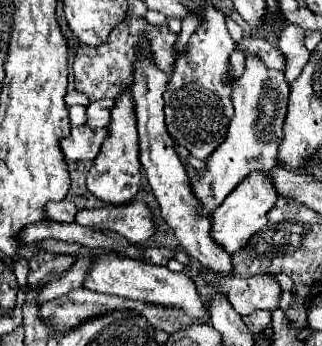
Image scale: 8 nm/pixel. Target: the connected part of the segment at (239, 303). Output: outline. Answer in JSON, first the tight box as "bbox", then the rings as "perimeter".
{"bbox":[221,275,281,315],"perimeter":[[[229,275],[221,281],[221,291],[229,297],[239,315],[251,315],[257,309],[277,309],[281,301],[281,287],[275,275],[255,275],[249,279]]]}

